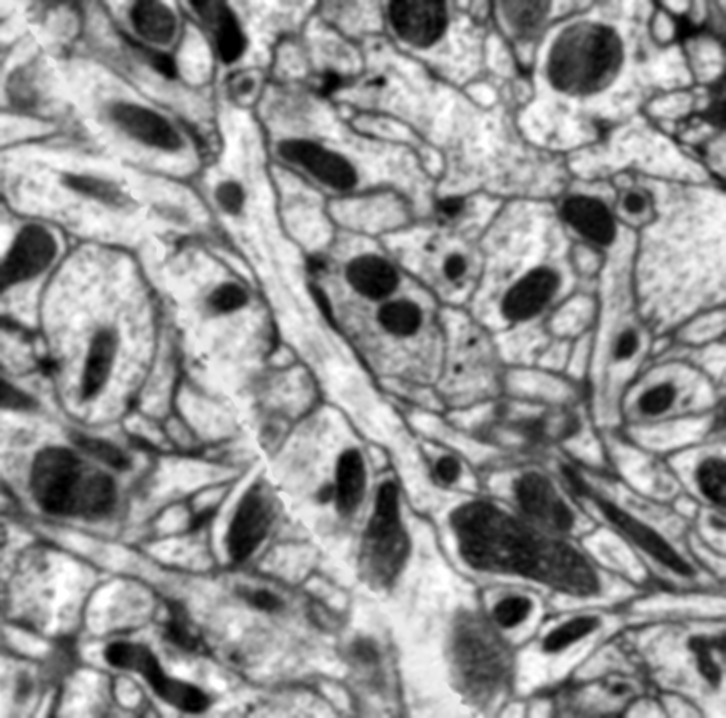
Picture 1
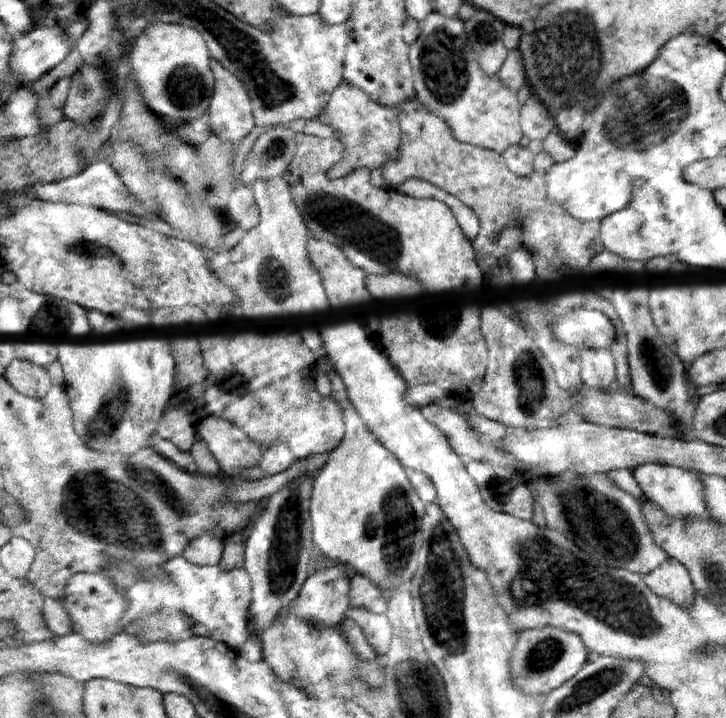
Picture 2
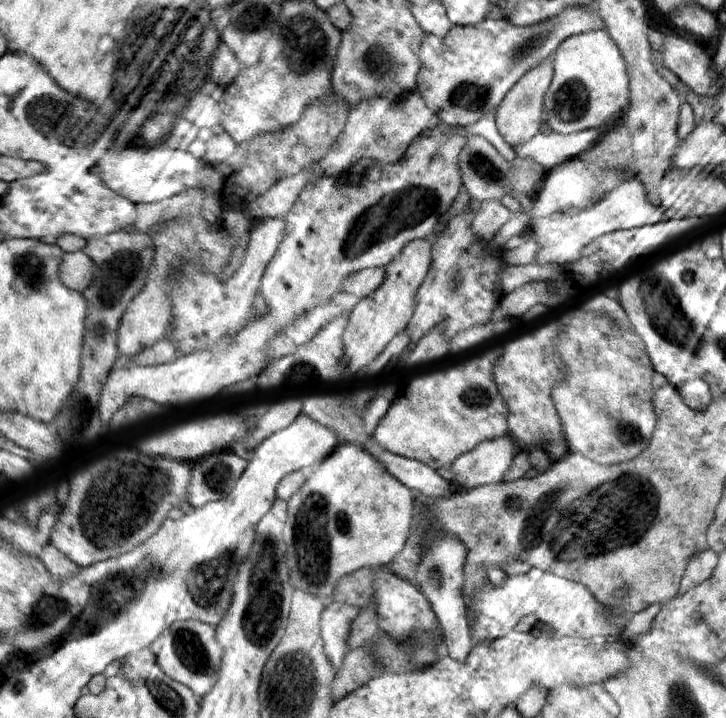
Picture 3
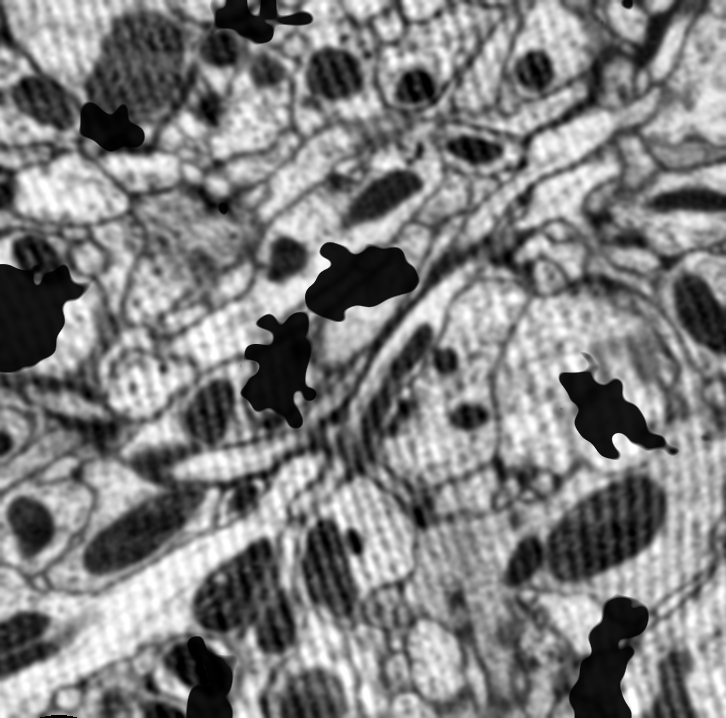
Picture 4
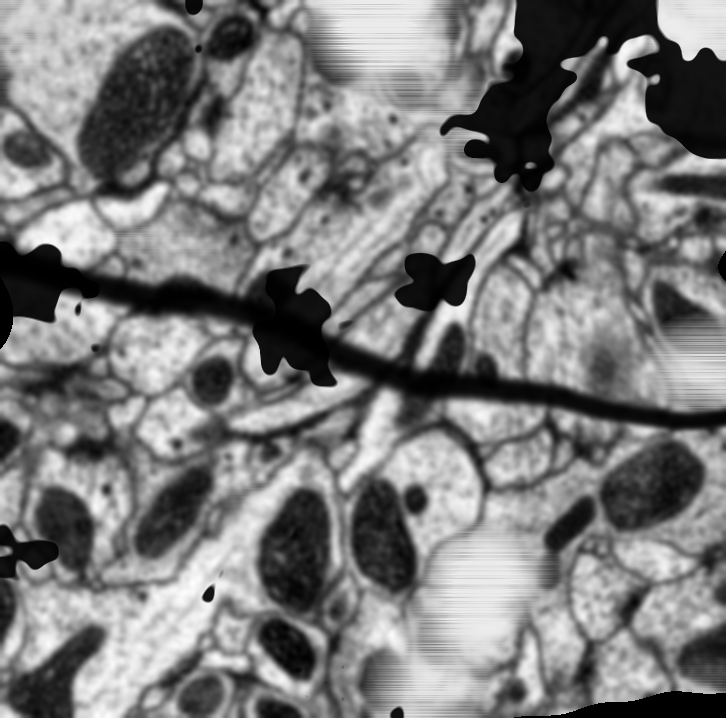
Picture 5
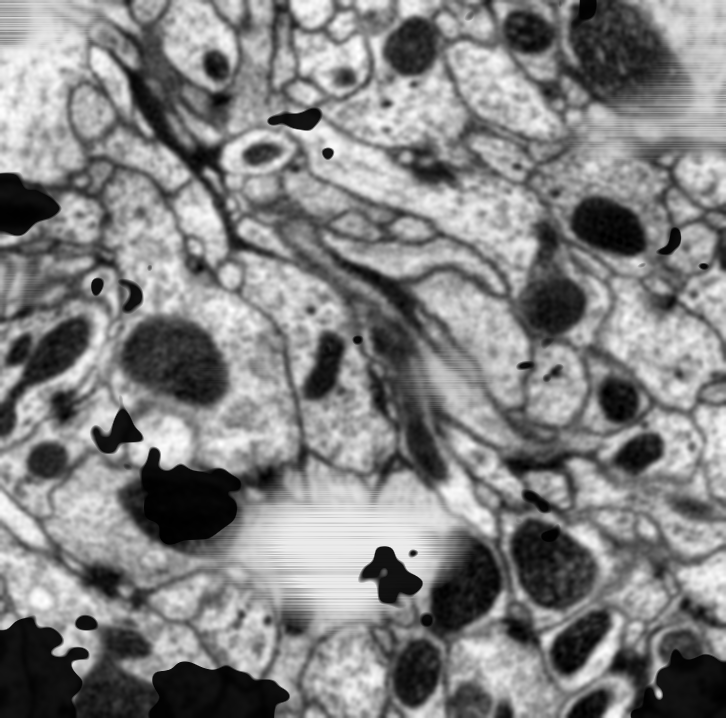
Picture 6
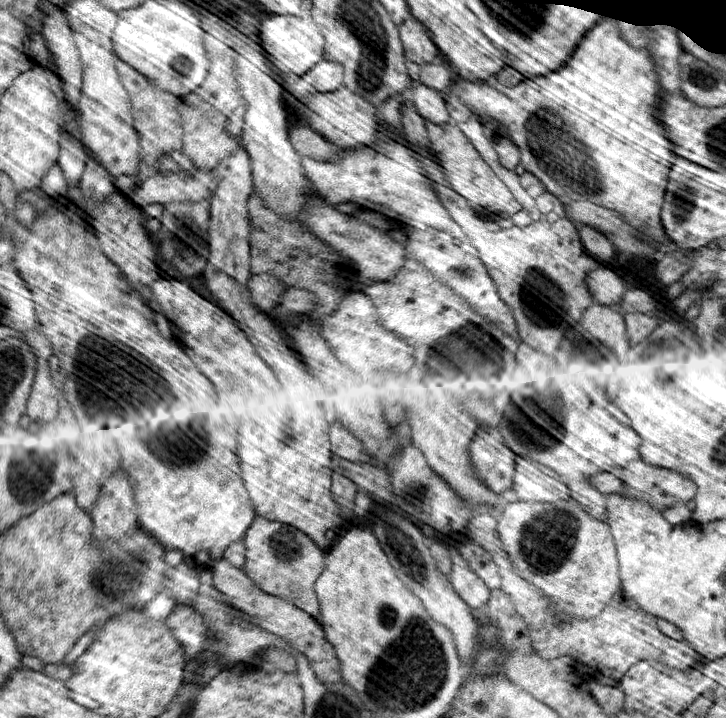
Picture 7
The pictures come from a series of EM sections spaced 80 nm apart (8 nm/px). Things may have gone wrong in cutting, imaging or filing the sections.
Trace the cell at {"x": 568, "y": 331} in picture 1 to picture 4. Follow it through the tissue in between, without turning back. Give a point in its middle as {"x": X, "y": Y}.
{"x": 311, "y": 244}

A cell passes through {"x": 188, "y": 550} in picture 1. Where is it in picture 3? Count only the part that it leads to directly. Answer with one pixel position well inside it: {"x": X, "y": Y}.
{"x": 493, "y": 612}

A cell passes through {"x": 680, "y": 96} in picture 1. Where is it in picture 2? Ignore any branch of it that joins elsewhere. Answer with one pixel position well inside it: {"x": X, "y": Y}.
{"x": 722, "y": 171}

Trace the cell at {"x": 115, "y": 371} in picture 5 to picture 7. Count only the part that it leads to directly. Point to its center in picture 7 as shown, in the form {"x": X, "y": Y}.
{"x": 557, "y": 415}

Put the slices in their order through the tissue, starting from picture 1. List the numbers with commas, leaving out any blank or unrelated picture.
1, 2, 3, 4, 5, 6, 7

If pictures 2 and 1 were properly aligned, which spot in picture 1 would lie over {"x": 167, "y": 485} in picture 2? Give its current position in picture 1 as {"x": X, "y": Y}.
{"x": 138, "y": 467}

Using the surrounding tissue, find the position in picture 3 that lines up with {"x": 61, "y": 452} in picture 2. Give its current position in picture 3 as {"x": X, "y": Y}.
{"x": 663, "y": 454}

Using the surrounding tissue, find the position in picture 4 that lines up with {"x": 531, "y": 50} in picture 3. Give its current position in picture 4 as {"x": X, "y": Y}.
{"x": 483, "y": 29}

